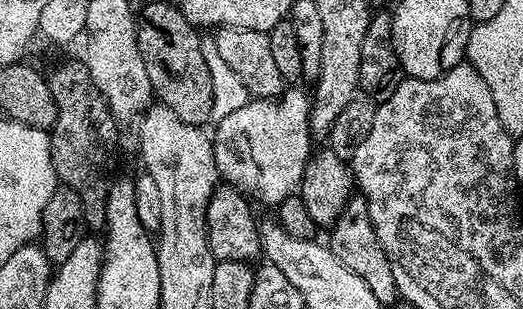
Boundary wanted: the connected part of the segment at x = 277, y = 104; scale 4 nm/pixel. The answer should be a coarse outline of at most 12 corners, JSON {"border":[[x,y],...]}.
{"border":[[291,86],[214,125],[228,185],[278,206],[313,155],[311,99]]}

